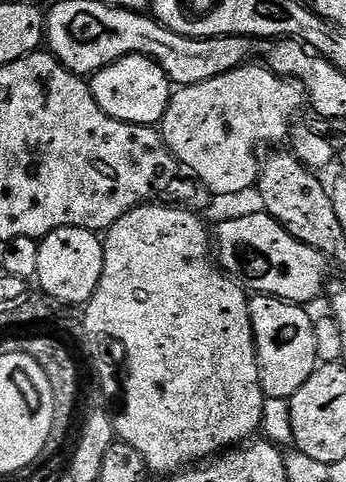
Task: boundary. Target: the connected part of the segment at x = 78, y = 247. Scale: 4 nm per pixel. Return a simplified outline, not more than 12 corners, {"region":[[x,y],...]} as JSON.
{"region":[[62,227],[39,241],[40,292],[84,306],[103,275],[92,229]]}

